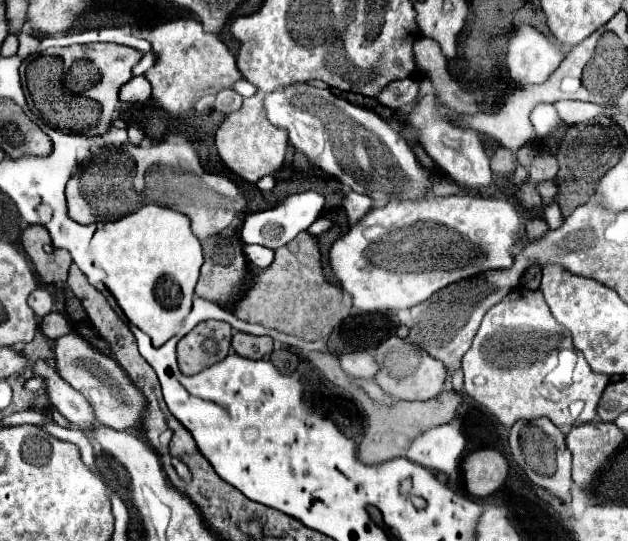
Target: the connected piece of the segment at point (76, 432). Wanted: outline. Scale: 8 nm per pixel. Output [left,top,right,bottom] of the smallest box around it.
[43,421,95,469]

